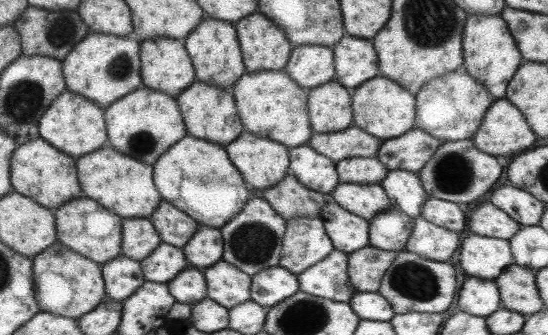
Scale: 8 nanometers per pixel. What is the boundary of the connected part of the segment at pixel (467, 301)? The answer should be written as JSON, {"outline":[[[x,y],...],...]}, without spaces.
{"outline":[[[466,276],[458,291],[457,306],[462,313],[483,318],[501,309],[494,280]]]}

